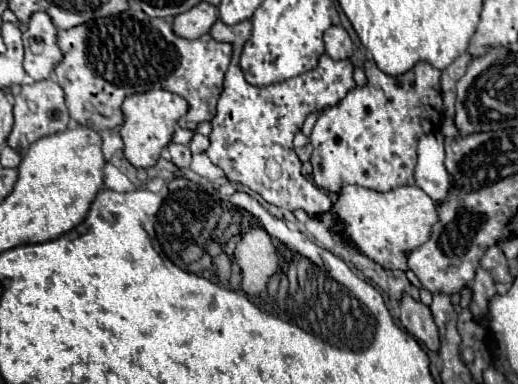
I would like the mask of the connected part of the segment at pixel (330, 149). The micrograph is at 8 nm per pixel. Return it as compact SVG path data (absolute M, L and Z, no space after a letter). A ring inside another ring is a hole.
M367 60L363 64L367 82L363 86L353 88L347 92L347 96L333 108L325 108L311 132L311 144L313 144L313 182L319 188L325 188L329 192L339 192L343 184L357 184L365 186L377 192L387 192L399 186L413 184L413 170L417 162L417 138L435 132L441 114L441 88L439 88L439 76L441 70L431 66L429 62L417 62L411 70L407 70L401 76L389 76L377 68L373 60Z

